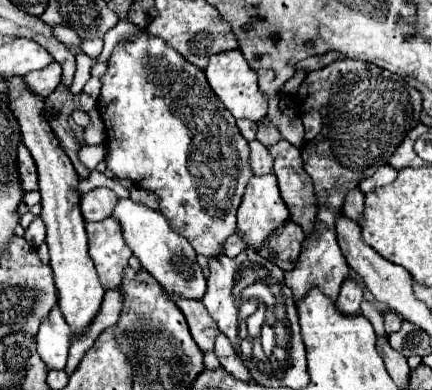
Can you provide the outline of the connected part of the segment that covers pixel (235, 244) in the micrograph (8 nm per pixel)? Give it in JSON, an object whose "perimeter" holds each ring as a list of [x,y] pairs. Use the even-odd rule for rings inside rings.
{"perimeter":[[[236,233],[236,235],[232,235],[232,239],[226,241],[226,255],[228,257],[236,257],[244,247],[246,247],[246,243],[242,241],[242,235]]]}

